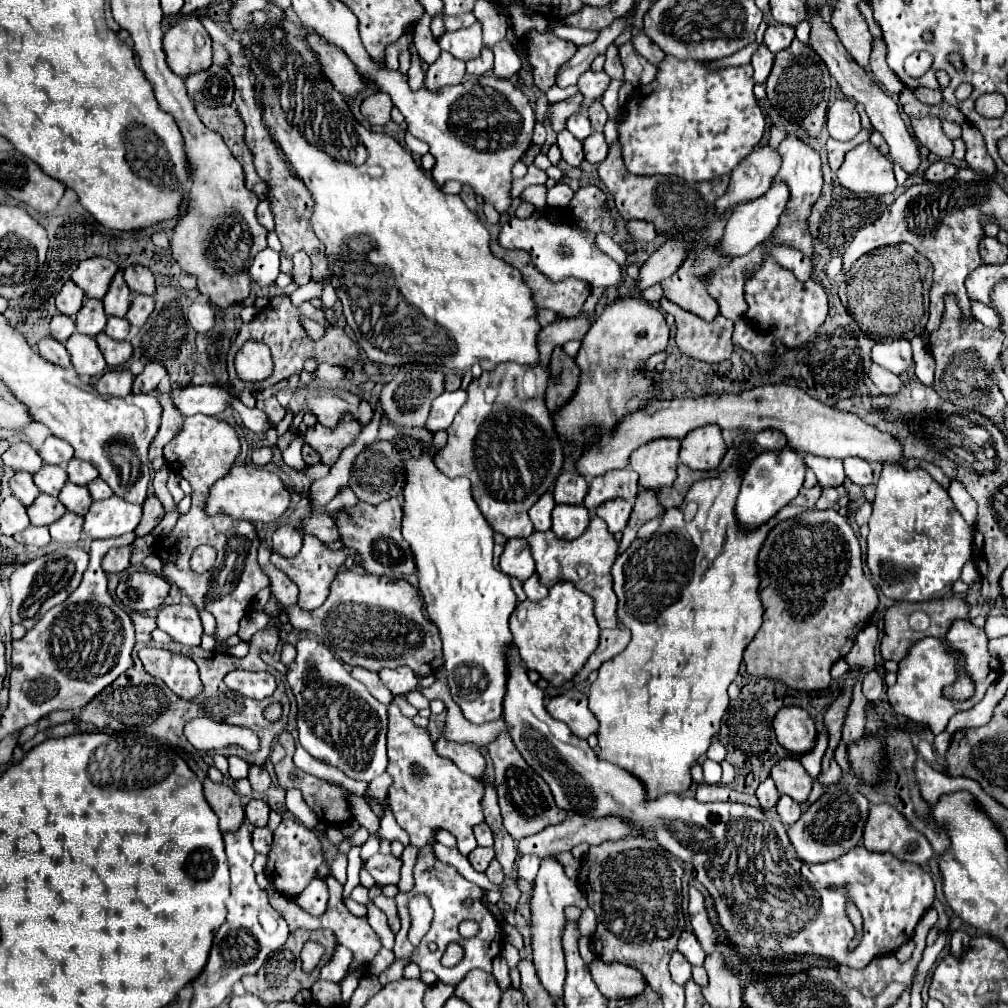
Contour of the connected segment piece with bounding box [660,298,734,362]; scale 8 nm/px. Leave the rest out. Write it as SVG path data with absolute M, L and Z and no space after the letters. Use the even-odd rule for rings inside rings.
M666 298L660 300L660 308L676 318L676 344L684 354L704 362L722 362L730 358L734 350L734 324L730 320L716 316L712 322L704 322Z

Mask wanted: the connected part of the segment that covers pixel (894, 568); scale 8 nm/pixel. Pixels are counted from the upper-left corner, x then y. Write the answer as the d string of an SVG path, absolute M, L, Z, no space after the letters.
M900 464L882 466L880 480L876 484L876 498L872 502L872 516L868 522L868 558L866 564L872 574L872 584L882 590L886 598L894 602L922 602L942 598L952 590L952 584L960 578L962 566L972 556L972 526L962 518L948 492L926 470L904 470Z

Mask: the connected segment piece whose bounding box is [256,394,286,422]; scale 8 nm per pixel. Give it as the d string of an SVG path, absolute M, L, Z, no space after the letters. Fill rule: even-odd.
M272 394L268 400L260 400L260 402L256 402L256 408L262 410L262 412L268 416L270 422L280 422L280 420L284 418L284 414L286 414L286 408L278 404L278 400L276 400L274 394Z

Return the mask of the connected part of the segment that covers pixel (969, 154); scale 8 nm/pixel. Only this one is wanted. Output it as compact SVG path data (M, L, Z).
M970 122L962 124L962 140L966 144L966 162L972 170L980 170L986 174L996 172L996 164L990 158L986 146L984 146L984 136L980 136L980 130L976 130Z

